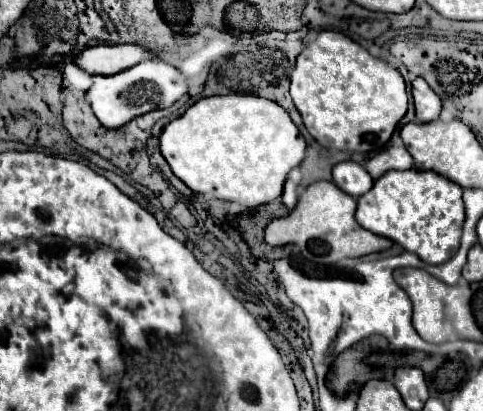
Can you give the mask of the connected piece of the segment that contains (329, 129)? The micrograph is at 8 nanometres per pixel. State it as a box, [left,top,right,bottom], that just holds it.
[290,31,408,153]

